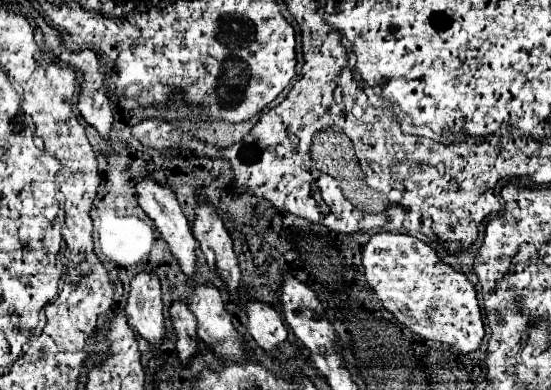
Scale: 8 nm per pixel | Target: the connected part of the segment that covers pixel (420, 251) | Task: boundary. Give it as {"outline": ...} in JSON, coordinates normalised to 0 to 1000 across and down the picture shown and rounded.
{"outline":[[[682,597],[672,608],[657,644],[657,674],[668,731],[682,746],[697,792],[704,792],[730,833],[748,844],[755,859],[770,869],[784,869],[817,890],[828,890],[835,905],[860,905],[878,869],[878,828],[871,808],[871,787],[864,772],[864,741],[857,726],[817,679],[802,674],[784,633],[766,623],[748,603],[730,597]]]}

